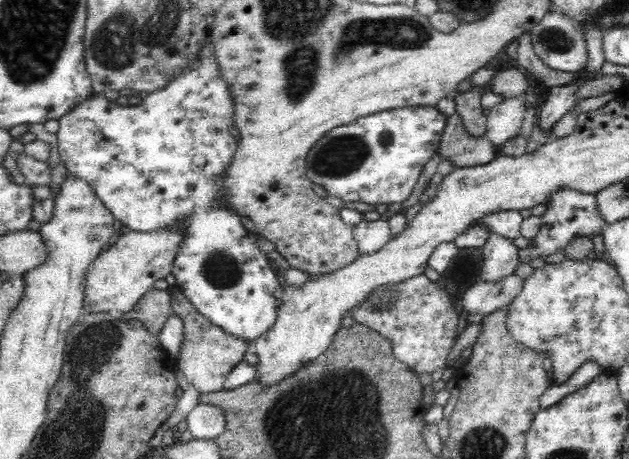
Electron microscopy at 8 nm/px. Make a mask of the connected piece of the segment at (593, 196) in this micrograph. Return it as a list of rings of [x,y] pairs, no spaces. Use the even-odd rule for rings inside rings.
[[[561,188],[549,194],[548,202],[545,202],[547,208],[540,216],[541,224],[538,233],[528,239],[528,243],[522,248],[518,248],[518,265],[529,266],[537,258],[547,258],[557,254],[559,250],[565,250],[569,242],[577,236],[587,236],[595,238],[602,236],[607,226],[607,221],[603,221],[601,211],[597,211],[597,193],[580,193],[579,190],[571,188]]]

